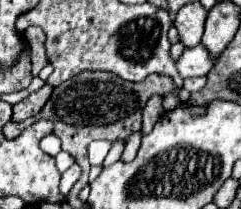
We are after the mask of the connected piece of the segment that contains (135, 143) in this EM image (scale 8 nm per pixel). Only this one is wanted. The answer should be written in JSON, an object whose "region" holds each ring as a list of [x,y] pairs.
{"region":[[[139,131],[131,133],[131,137],[127,139],[127,145],[125,145],[125,151],[123,151],[121,159],[123,159],[123,161],[131,161],[131,159],[135,157],[137,149],[139,149],[139,143],[141,143],[141,133],[139,133]]]}

